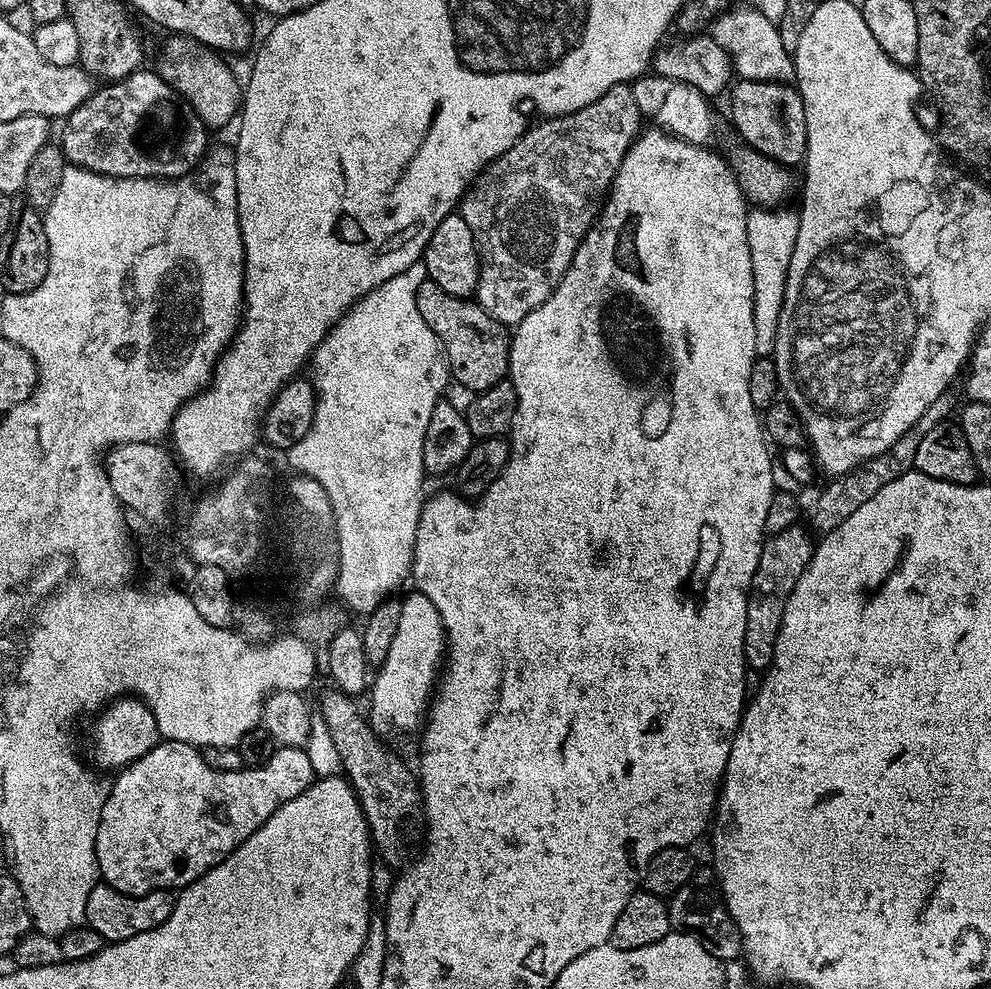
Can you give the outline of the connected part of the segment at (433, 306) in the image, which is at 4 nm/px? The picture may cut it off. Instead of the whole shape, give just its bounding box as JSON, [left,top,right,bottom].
[416,279,512,394]

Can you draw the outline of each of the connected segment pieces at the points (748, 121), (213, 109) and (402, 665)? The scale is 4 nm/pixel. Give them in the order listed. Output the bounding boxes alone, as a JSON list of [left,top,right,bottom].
[[731,80,806,167],[158,36,243,130],[366,594,446,732]]

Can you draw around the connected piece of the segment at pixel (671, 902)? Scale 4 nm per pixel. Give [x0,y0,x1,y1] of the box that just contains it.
[667,867,744,962]

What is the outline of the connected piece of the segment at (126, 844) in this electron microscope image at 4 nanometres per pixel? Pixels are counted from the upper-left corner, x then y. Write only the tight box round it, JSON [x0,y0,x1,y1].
[96,738,314,896]

